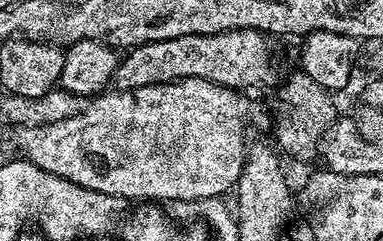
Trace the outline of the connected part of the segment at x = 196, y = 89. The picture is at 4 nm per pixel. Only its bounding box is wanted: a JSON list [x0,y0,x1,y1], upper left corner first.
[23,78,252,204]

